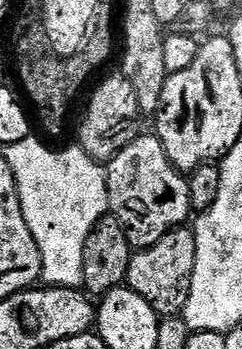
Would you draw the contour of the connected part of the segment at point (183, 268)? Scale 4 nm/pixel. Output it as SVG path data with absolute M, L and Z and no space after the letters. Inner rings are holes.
M181 226L170 230L170 234L158 238L154 246L133 251L127 287L142 294L157 316L179 316L190 298L190 282L194 278L197 255L196 234L191 227Z

